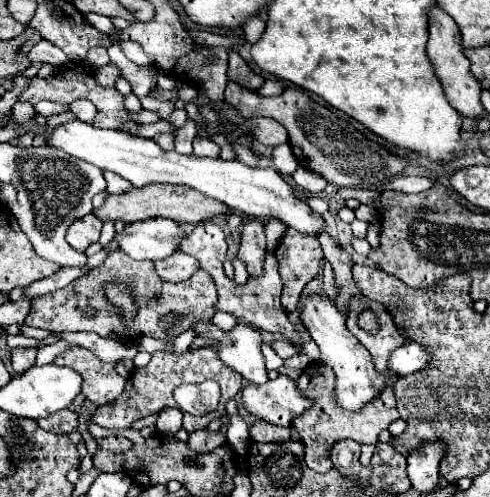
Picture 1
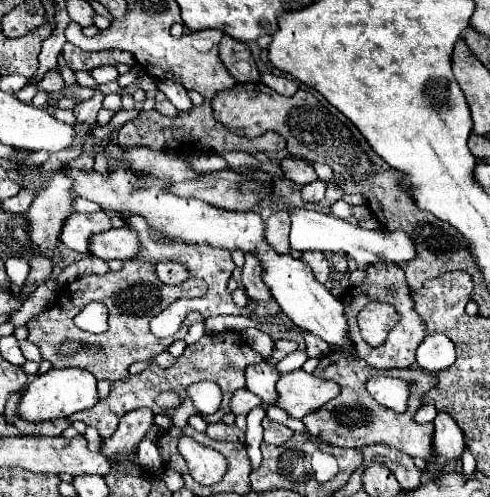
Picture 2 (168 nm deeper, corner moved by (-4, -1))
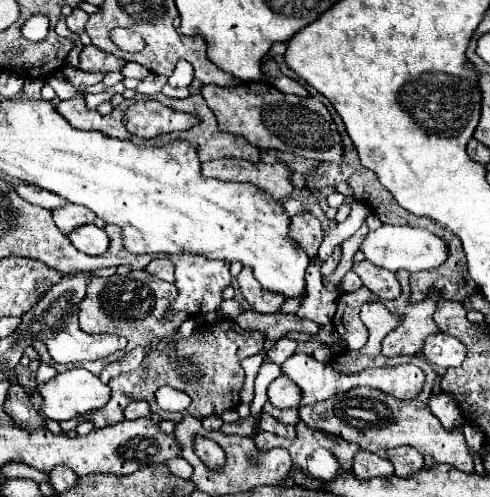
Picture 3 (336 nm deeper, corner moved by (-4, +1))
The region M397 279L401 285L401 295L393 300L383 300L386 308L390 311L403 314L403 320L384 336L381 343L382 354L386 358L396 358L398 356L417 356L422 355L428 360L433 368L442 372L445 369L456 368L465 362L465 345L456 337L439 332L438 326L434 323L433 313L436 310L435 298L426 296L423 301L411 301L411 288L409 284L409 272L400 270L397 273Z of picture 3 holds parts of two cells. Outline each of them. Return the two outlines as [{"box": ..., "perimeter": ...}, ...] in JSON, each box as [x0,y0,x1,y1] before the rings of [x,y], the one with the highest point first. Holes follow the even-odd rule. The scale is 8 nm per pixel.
[{"box":[381,270,439,358],"perimeter":[[[400,270],[396,274],[401,285],[401,295],[393,300],[383,300],[383,303],[385,303],[386,308],[390,309],[390,311],[402,313],[403,320],[401,320],[400,325],[396,326],[393,331],[390,331],[390,333],[384,336],[381,343],[382,354],[386,358],[421,355],[425,337],[439,332],[438,326],[433,320],[433,313],[436,310],[435,298],[426,296],[423,301],[412,302],[409,272]]]},{"box":[421,332,465,372],"perimeter":[[[438,332],[425,337],[421,355],[428,360],[433,368],[442,372],[445,369],[456,368],[465,362],[465,345],[456,337]]]}]

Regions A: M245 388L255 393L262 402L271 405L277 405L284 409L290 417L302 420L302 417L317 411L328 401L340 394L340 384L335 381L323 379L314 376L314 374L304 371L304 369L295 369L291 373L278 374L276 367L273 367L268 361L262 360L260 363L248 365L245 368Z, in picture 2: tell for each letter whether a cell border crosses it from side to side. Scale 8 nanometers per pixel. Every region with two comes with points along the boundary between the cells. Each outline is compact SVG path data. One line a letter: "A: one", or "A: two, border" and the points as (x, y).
A: two, border (280, 374), (275, 382), (277, 404)

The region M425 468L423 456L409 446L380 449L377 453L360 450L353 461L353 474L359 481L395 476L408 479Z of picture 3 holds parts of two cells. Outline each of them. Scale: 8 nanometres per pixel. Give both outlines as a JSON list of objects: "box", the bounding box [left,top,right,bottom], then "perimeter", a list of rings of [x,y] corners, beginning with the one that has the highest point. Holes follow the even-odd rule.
[{"box":[377,446,425,479],"perimeter":[[[409,446],[380,449],[377,454],[391,461],[397,477],[408,479],[425,468],[423,456],[417,449]]]},{"box":[352,450,396,481],"perimeter":[[[366,450],[356,453],[352,469],[359,481],[396,475],[391,461]]]}]

